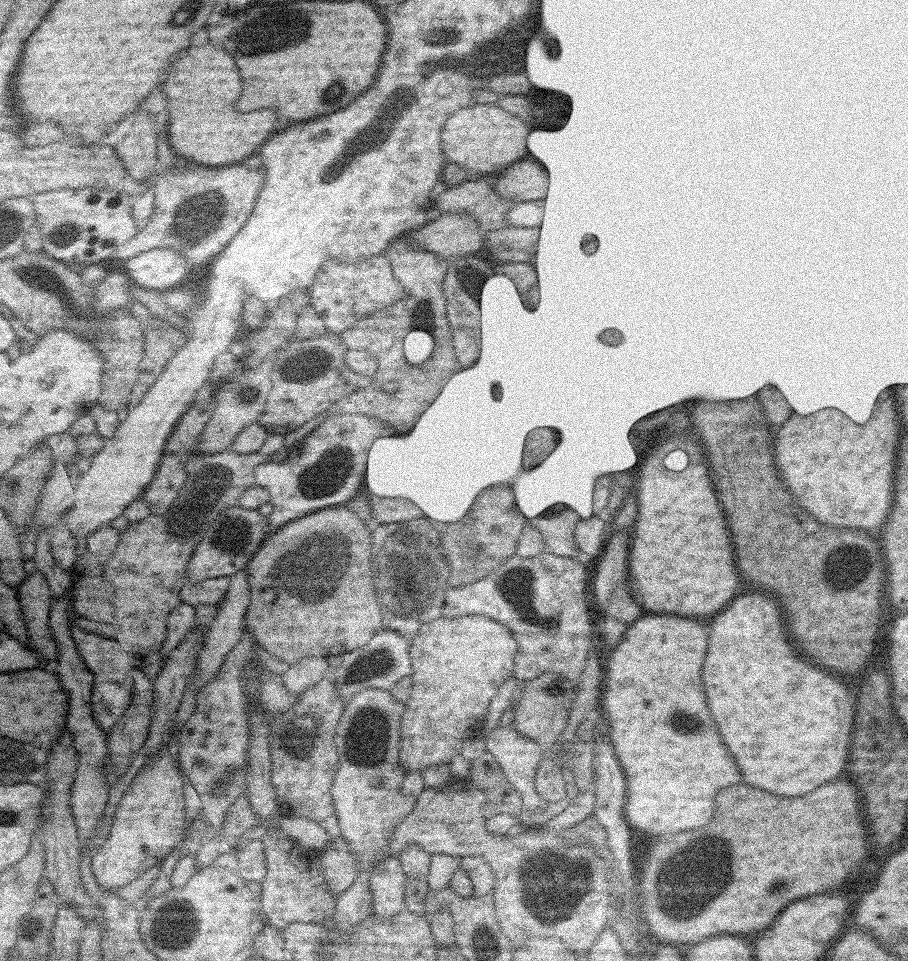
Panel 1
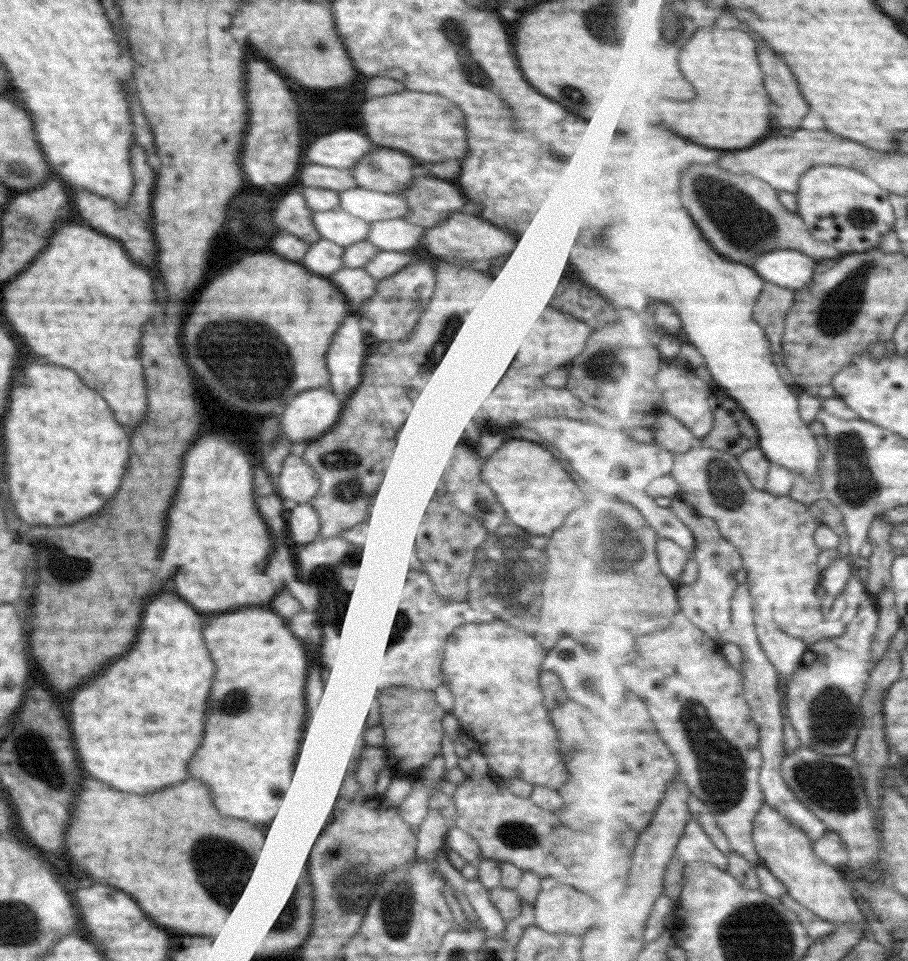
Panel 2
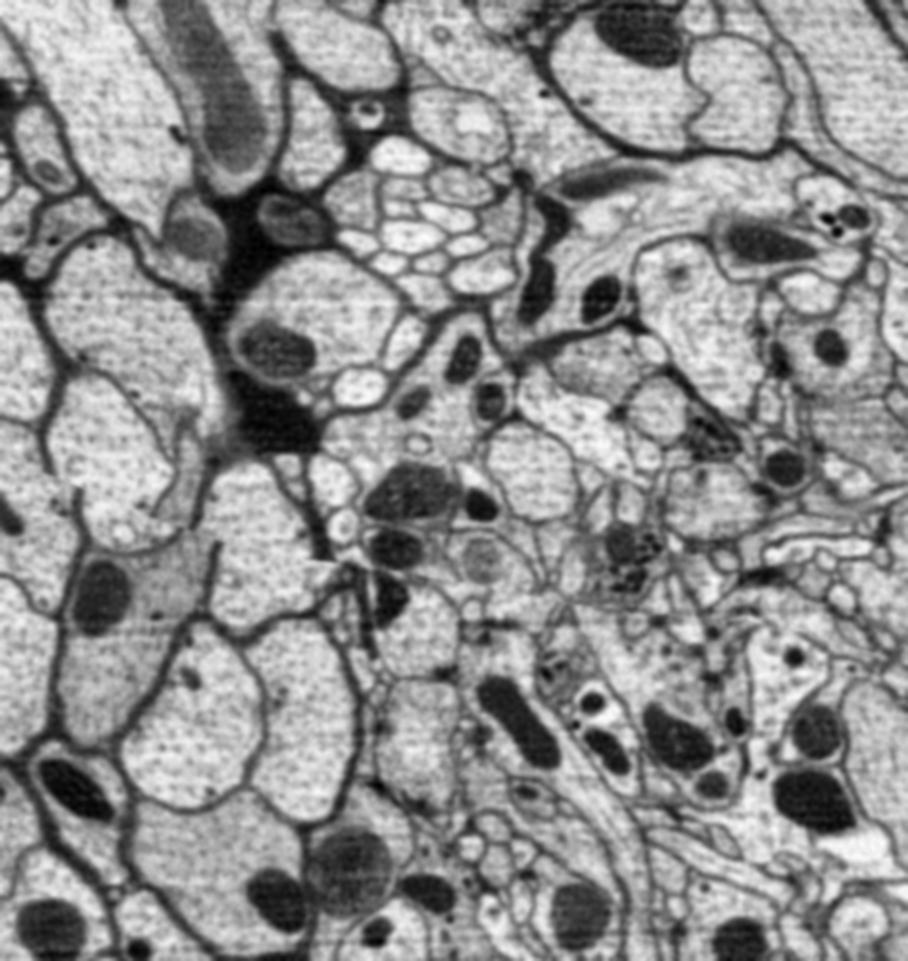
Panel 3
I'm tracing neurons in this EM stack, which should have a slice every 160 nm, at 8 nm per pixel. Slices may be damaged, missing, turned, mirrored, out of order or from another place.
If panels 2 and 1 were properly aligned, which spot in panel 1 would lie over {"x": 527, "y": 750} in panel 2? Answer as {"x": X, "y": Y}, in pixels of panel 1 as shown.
{"x": 416, "y": 747}

